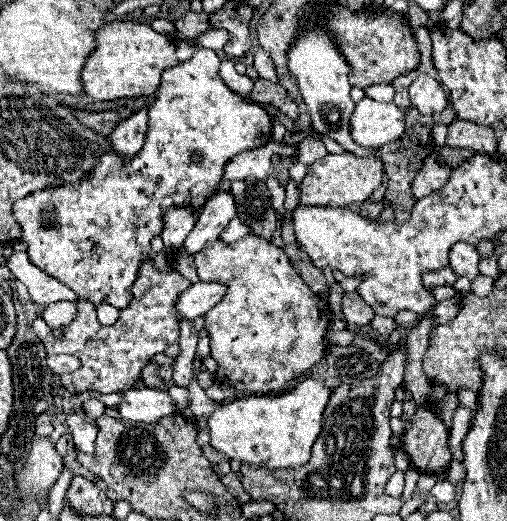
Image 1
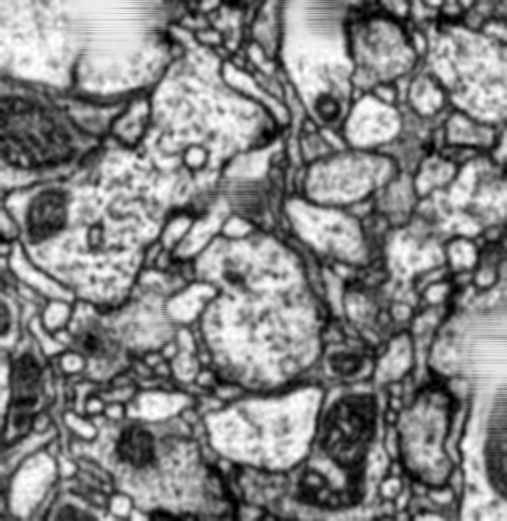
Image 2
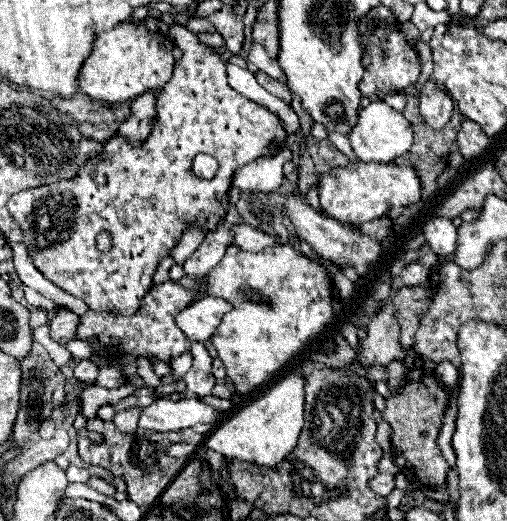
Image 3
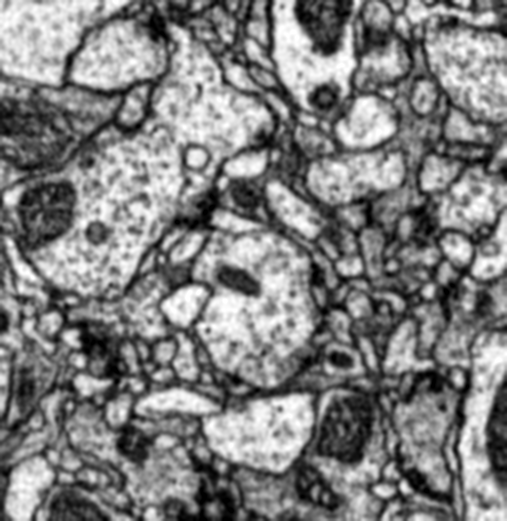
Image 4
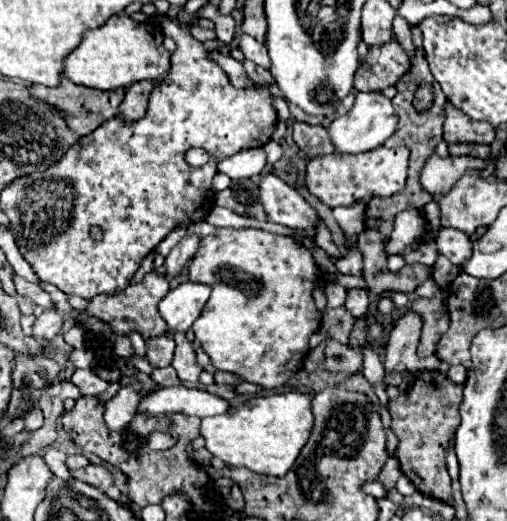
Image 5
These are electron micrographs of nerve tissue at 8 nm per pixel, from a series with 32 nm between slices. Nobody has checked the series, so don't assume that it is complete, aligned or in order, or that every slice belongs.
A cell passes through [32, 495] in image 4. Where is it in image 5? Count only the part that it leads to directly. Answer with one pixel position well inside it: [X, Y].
[27, 485]

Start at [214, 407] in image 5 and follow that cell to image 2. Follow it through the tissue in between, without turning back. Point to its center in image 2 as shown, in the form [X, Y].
[159, 406]

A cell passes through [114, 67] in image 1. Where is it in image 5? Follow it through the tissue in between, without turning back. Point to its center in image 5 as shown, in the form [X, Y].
[124, 52]

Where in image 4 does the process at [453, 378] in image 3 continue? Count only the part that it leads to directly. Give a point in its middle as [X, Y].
[458, 378]

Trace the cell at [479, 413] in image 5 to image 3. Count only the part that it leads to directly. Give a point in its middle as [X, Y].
[492, 511]

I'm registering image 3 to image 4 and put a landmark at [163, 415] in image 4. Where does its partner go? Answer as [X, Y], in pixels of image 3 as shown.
[174, 425]

